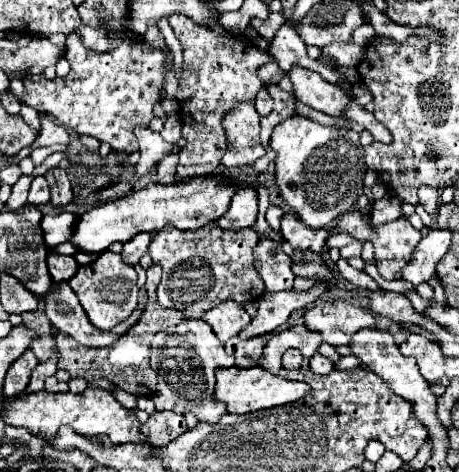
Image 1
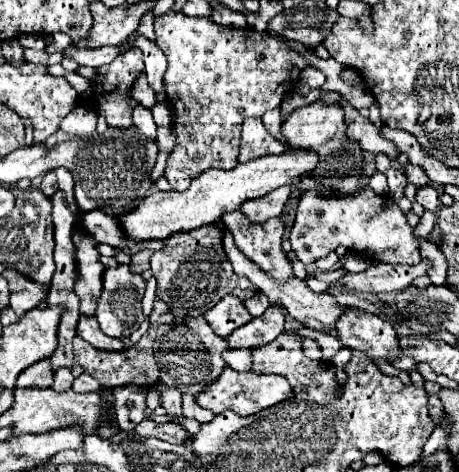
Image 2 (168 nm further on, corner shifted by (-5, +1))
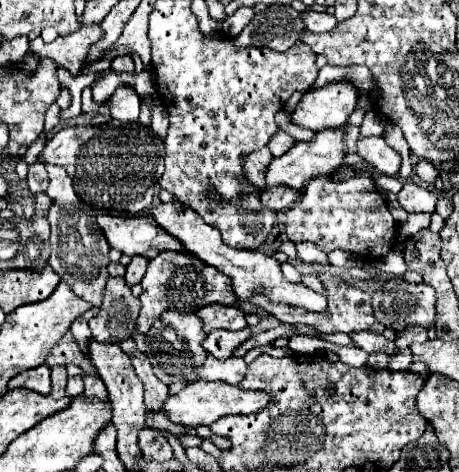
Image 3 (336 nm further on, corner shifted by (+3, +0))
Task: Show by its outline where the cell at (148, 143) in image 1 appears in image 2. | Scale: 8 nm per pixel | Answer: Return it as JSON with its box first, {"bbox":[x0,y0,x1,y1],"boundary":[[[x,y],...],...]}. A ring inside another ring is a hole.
{"bbox":[132,105,156,141],"boundary":[[[142,105],[136,107],[132,119],[134,119],[134,125],[148,137],[148,141],[156,141],[156,123],[154,123],[154,119],[152,119],[150,109],[146,109],[146,107],[142,107]]]}

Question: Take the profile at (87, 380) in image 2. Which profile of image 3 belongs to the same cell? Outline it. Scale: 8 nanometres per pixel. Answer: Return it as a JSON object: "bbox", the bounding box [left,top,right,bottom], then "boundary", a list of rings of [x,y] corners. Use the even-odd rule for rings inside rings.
{"bbox":[66,376,84,398],"boundary":[[[74,376],[74,378],[68,378],[68,386],[66,386],[66,394],[70,398],[74,396],[80,396],[84,392],[84,382],[82,382],[82,376]]]}

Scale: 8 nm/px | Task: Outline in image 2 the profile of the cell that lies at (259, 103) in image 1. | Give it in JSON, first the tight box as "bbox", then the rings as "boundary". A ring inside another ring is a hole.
{"bbox":[262,107,282,139],"boundary":[[[280,107],[270,109],[270,111],[262,117],[262,121],[264,121],[264,127],[268,129],[268,133],[270,133],[270,135],[274,135],[276,139],[280,139],[280,123],[282,123]]]}

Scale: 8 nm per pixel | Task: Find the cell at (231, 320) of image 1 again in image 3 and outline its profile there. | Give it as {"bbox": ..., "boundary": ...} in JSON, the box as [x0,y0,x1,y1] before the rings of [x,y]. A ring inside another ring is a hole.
{"bbox":[196,304,246,332],"boundary":[[[208,304],[196,312],[196,316],[204,322],[204,332],[222,328],[222,330],[244,330],[246,318],[244,314],[234,306],[222,306],[222,304]]]}

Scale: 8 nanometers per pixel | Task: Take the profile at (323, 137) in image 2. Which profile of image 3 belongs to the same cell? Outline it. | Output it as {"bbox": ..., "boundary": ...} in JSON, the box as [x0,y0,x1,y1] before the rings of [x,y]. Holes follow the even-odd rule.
{"bbox":[292,82,360,132],"boundary":[[[330,82],[320,88],[310,88],[300,98],[300,102],[292,114],[292,122],[302,128],[314,130],[314,132],[324,130],[324,128],[342,128],[356,108],[358,94],[360,94],[360,90],[352,82]]]}

